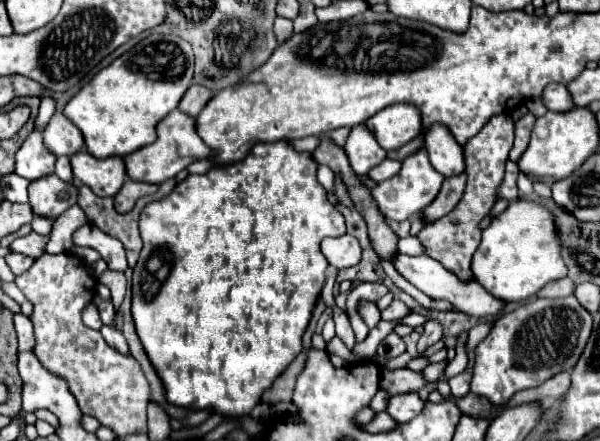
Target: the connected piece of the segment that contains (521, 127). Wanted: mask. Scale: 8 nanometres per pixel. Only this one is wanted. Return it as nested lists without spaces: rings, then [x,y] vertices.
[[[526,114],[524,118],[520,118],[516,122],[516,140],[514,140],[514,148],[510,150],[510,160],[518,160],[522,156],[522,152],[526,150],[528,142],[530,142],[530,134],[532,134],[532,126],[534,126],[534,116]]]

